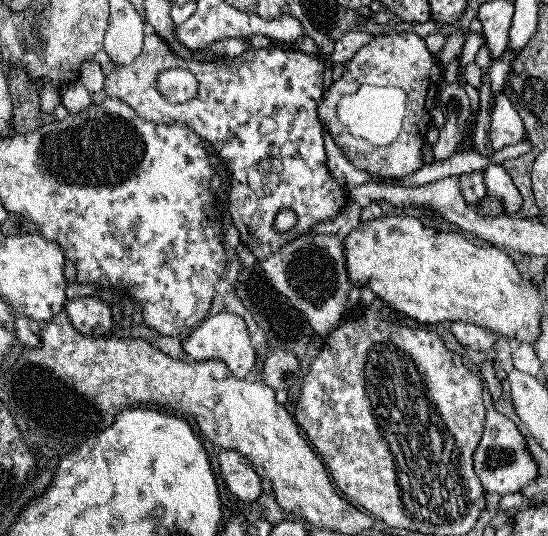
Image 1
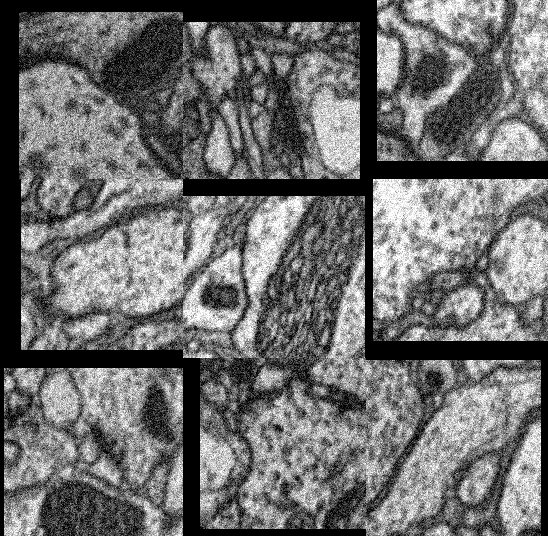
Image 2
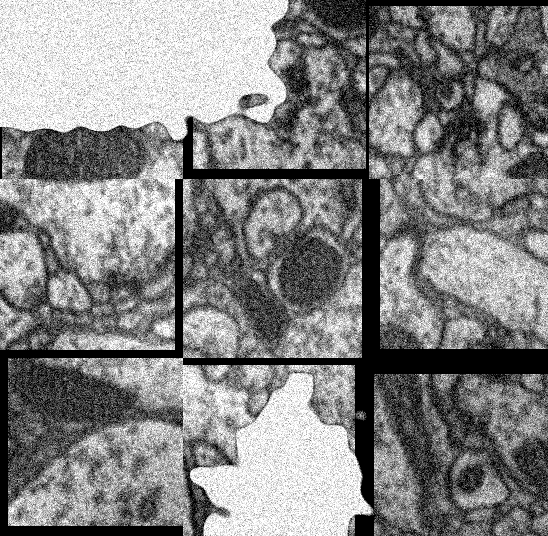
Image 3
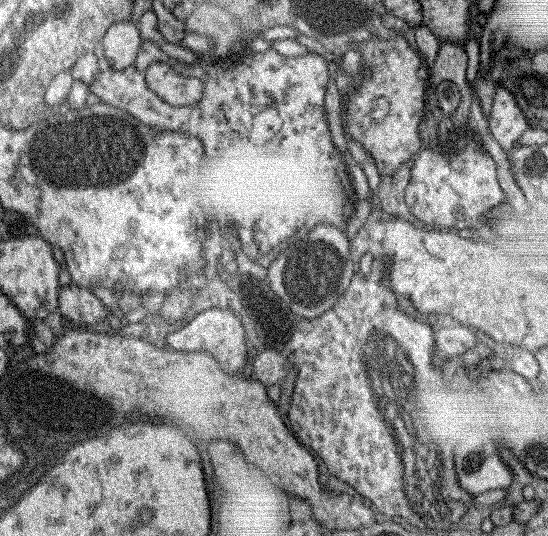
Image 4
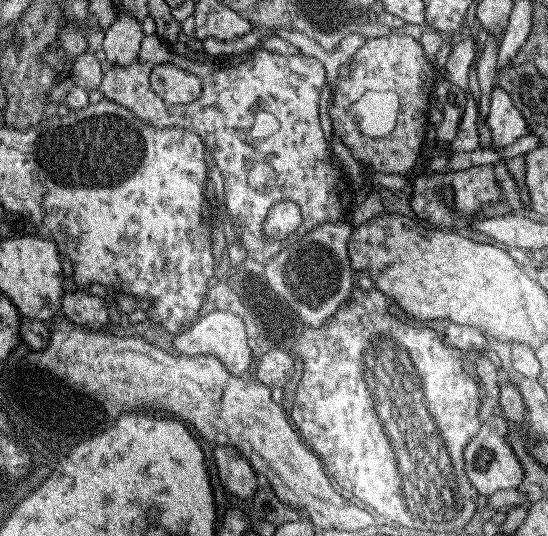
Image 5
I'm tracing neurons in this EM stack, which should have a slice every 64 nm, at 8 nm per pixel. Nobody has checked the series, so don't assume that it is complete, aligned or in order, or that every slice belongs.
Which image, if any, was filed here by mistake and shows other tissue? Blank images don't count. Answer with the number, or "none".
none

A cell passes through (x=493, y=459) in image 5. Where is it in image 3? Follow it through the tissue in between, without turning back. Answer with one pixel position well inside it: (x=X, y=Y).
(x=476, y=483)

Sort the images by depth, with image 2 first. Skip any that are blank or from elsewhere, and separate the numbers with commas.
2, 1, 5, 4, 3

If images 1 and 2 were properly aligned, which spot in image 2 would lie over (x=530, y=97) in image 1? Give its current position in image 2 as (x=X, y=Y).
(x=194, y=119)

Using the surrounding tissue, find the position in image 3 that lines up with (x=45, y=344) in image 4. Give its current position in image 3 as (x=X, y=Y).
(x=37, y=336)

